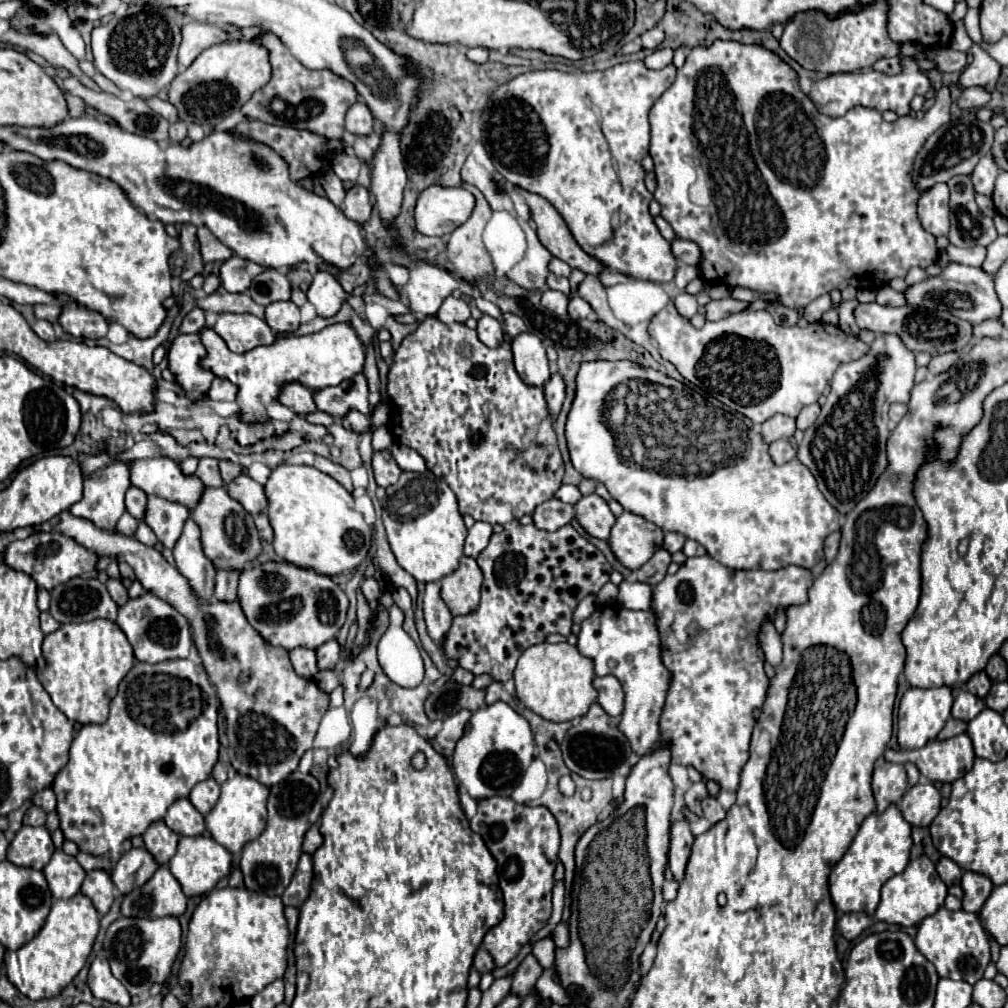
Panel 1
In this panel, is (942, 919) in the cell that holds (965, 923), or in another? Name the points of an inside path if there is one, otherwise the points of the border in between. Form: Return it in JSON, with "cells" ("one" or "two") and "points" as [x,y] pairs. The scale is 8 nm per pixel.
{"cells":"one","points":[[954,925]]}

